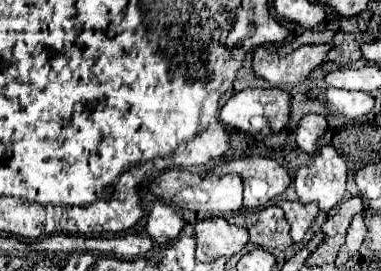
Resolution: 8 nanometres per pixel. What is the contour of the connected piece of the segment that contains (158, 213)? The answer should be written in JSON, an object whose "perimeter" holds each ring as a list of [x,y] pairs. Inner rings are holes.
{"perimeter":[[[156,201],[148,215],[146,231],[156,243],[164,245],[164,243],[174,241],[180,235],[180,231],[184,229],[184,225],[186,225],[186,221],[178,209],[174,209],[168,203]]]}

